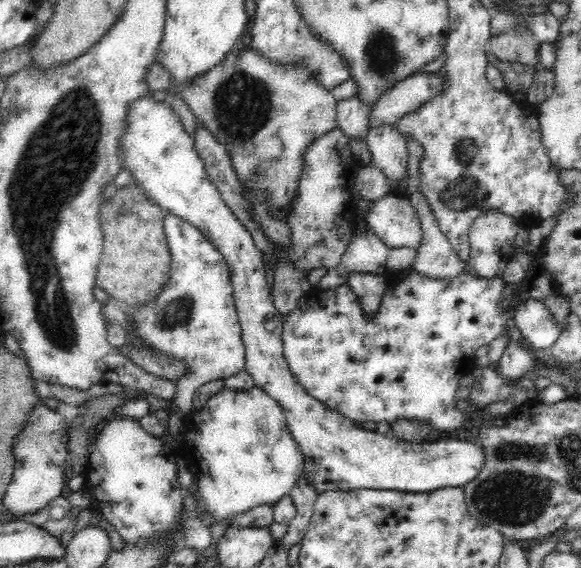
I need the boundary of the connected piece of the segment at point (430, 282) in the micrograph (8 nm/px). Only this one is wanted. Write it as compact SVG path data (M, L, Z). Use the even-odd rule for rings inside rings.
M470 270L447 280L430 279L412 271L405 280L397 280L389 285L378 311L374 315L370 315L370 317L363 313L360 298L347 283L331 290L320 291L319 293L324 293L325 298L320 298L317 304L309 303L302 309L293 311L283 318L283 345L286 362L288 362L294 377L306 389L306 392L314 399L320 400L326 408L342 415L349 421L362 422L363 424L364 422L375 422L376 424L386 422L392 426L400 420L407 420L408 422L428 422L432 428L434 427L434 429L439 429L440 431L458 429L461 427L462 422L467 420L467 413L459 412L456 409L455 395L457 394L460 380L464 376L472 374L472 370L475 367L476 351L480 347L488 347L493 339L506 335L506 331L509 330L507 326L508 319L500 305L505 285L501 280L501 276L496 275L490 279L481 278Z

